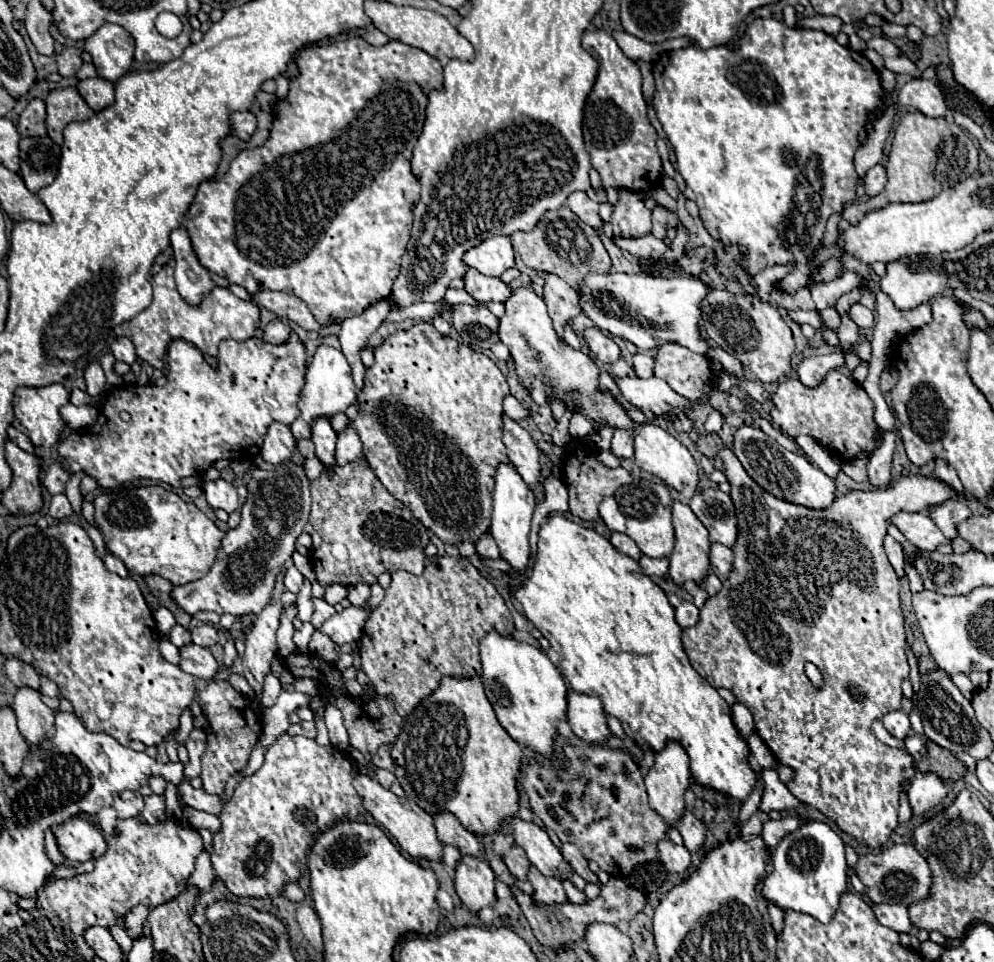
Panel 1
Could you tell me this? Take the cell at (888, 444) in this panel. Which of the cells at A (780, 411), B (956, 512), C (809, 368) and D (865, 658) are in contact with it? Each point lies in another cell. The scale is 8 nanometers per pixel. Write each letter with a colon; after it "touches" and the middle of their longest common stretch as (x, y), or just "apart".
A: touches (877, 447)
B: apart
C: apart
D: touches (883, 486)

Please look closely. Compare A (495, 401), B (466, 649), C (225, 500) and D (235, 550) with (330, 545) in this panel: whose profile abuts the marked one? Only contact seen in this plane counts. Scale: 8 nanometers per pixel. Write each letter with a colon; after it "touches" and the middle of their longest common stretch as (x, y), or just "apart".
A: touches (394, 496)
B: touches (412, 573)
C: apart
D: touches (311, 501)

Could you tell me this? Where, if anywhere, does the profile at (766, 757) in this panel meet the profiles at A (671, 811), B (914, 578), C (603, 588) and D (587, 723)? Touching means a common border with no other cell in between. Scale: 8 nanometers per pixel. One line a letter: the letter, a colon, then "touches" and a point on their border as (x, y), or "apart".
A: apart
B: apart
C: touches (748, 760)
D: apart

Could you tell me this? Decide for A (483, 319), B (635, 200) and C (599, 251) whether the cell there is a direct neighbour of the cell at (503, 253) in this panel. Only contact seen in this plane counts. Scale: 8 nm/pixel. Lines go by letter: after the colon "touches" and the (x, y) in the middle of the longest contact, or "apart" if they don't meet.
A: apart
B: apart
C: touches (512, 246)

